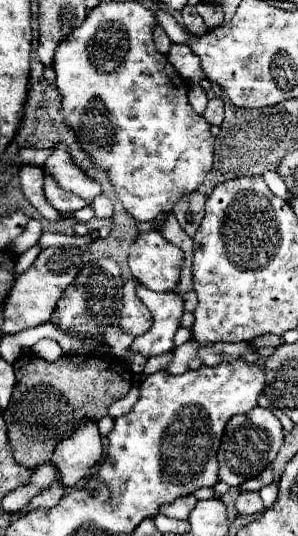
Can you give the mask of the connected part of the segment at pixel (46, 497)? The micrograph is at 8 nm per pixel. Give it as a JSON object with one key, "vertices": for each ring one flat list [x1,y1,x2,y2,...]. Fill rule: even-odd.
{"vertices":[[53,483,47,491,43,491,41,495,37,495,23,511,31,511,31,509,37,509,37,507,43,507,43,509,49,509,49,507,53,507,53,505,57,505,59,503,59,499,63,497,63,487,61,487,61,483]]}

